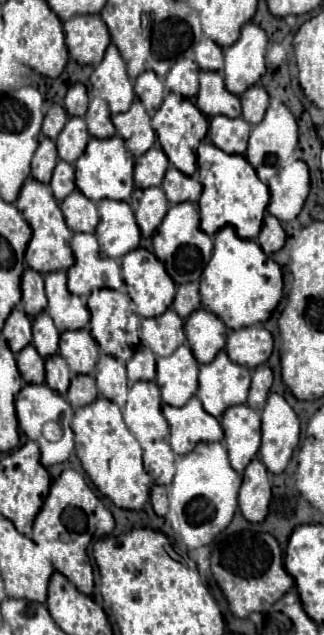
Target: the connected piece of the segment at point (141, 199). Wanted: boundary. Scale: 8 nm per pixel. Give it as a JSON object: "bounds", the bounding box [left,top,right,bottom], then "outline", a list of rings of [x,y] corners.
{"bounds":[130,187,168,239],"outline":[[[160,187],[134,189],[130,207],[136,215],[142,235],[150,239],[152,231],[156,231],[156,227],[160,225],[160,219],[164,219],[164,211],[168,211],[168,201],[164,199],[164,191],[160,191]]]}

